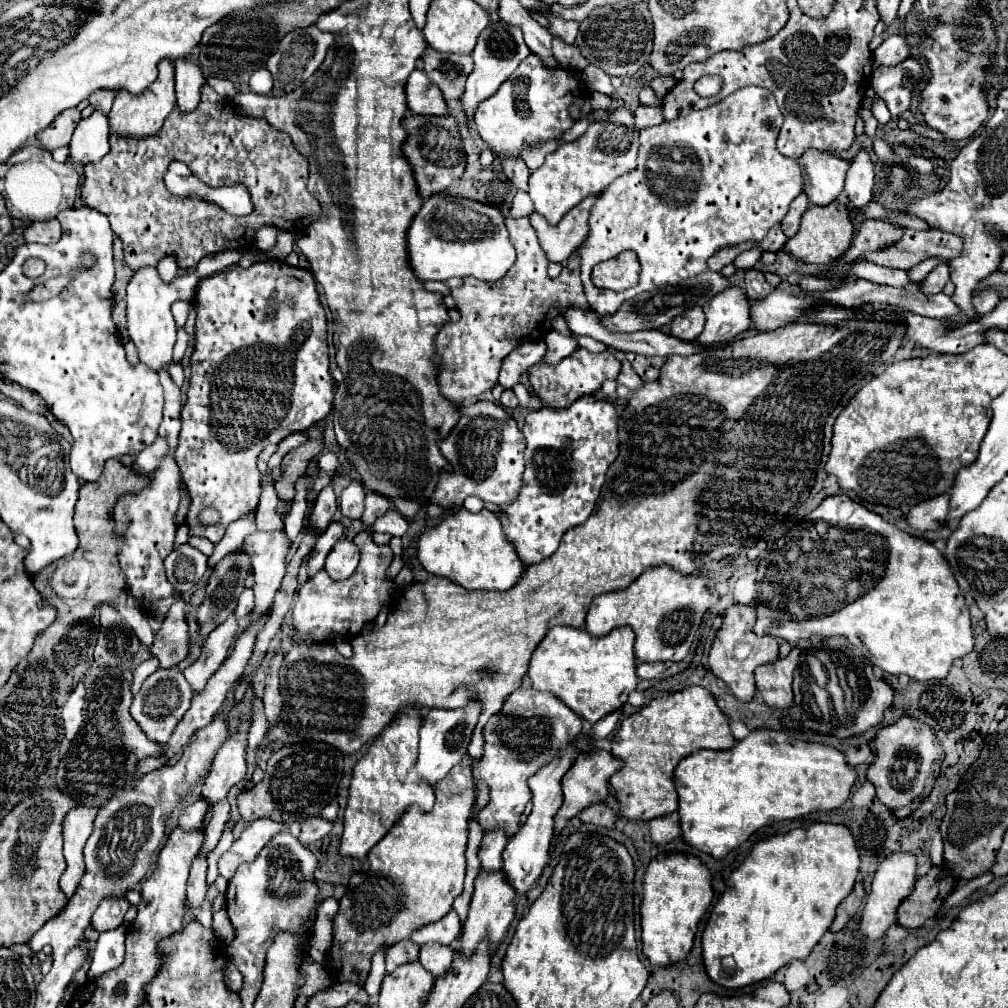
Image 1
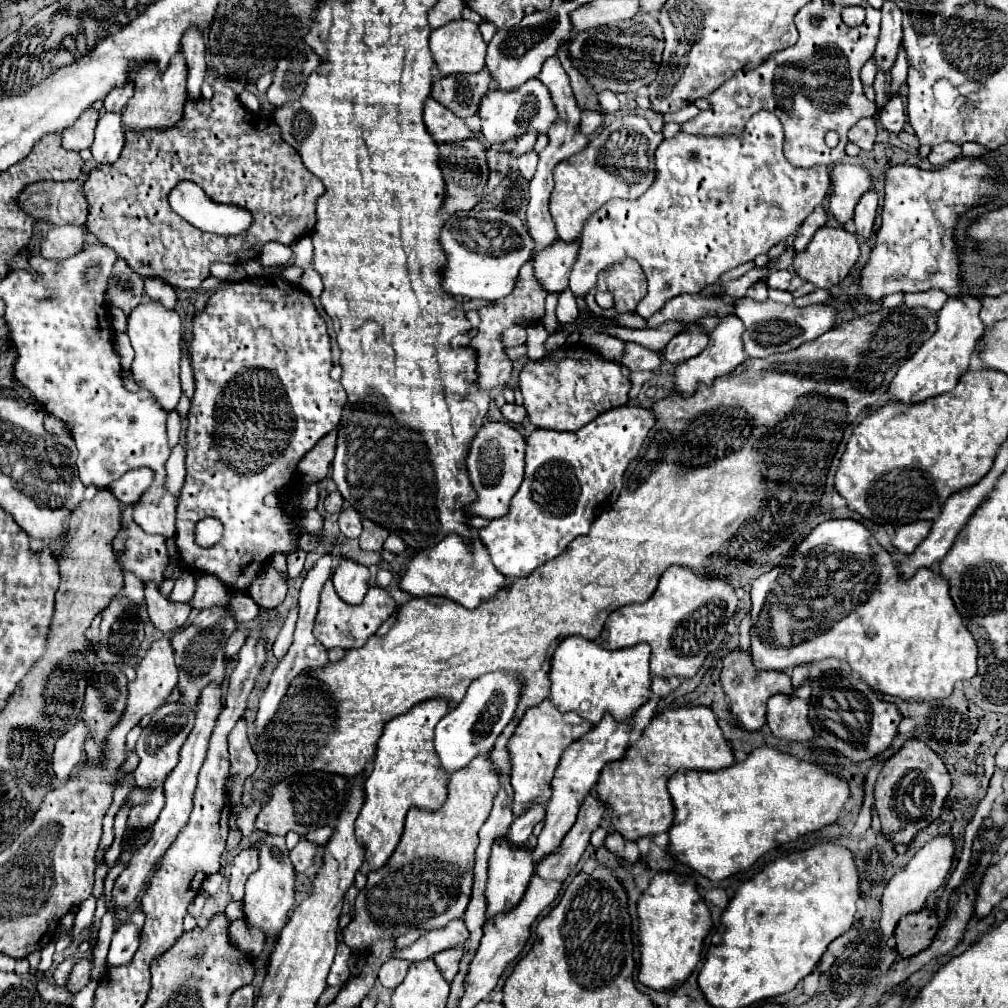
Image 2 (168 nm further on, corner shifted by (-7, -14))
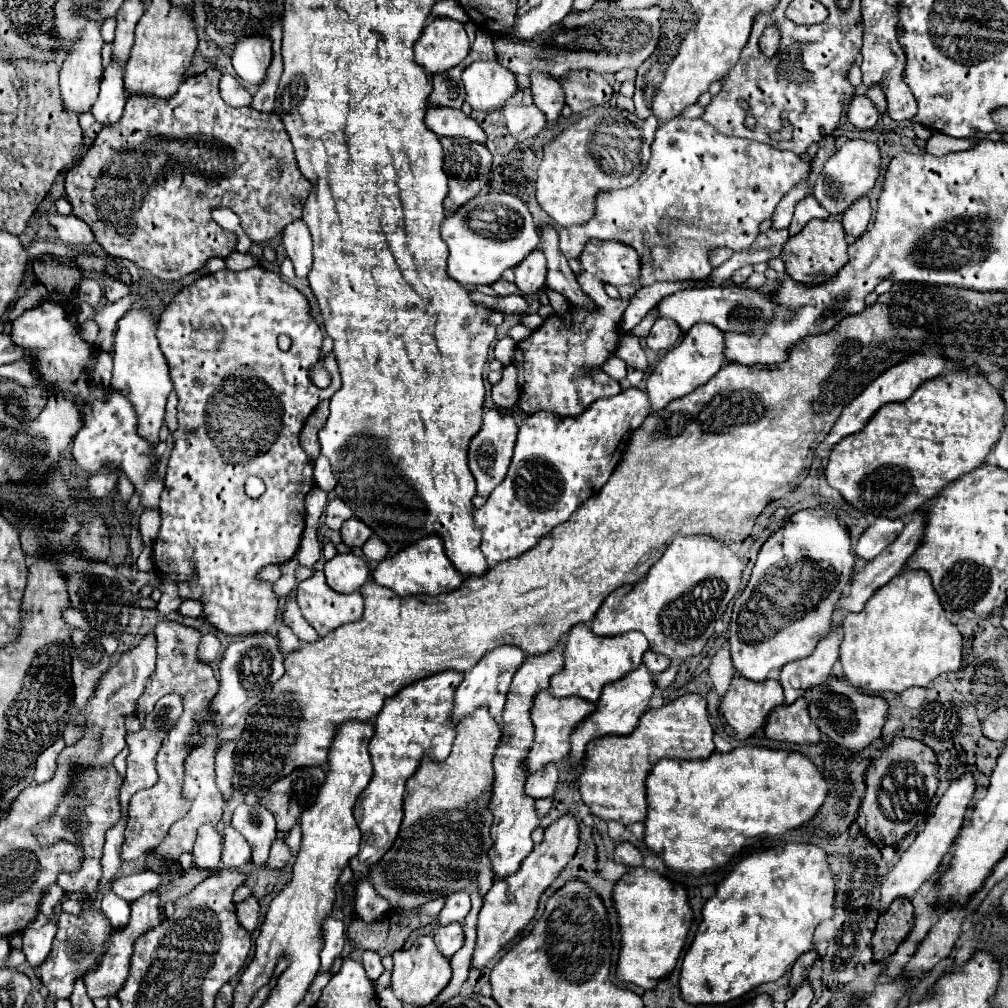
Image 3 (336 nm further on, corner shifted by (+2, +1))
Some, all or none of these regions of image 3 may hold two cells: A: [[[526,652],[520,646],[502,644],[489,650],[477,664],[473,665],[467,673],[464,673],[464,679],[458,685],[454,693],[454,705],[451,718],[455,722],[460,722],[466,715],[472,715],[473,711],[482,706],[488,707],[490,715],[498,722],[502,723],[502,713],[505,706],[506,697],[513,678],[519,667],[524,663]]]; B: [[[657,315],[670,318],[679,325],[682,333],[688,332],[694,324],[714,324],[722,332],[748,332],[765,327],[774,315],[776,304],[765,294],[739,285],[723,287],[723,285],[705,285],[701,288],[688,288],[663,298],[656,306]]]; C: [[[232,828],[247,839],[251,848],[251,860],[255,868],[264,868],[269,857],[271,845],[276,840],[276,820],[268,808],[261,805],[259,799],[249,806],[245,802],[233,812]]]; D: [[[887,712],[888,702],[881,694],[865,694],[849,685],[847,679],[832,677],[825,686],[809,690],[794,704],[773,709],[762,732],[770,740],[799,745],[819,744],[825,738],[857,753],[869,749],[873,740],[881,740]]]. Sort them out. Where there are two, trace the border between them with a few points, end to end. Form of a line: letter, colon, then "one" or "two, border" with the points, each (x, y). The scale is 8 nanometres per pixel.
A: one
B: one
C: one
D: two, border (805, 696), (808, 714), (823, 738)

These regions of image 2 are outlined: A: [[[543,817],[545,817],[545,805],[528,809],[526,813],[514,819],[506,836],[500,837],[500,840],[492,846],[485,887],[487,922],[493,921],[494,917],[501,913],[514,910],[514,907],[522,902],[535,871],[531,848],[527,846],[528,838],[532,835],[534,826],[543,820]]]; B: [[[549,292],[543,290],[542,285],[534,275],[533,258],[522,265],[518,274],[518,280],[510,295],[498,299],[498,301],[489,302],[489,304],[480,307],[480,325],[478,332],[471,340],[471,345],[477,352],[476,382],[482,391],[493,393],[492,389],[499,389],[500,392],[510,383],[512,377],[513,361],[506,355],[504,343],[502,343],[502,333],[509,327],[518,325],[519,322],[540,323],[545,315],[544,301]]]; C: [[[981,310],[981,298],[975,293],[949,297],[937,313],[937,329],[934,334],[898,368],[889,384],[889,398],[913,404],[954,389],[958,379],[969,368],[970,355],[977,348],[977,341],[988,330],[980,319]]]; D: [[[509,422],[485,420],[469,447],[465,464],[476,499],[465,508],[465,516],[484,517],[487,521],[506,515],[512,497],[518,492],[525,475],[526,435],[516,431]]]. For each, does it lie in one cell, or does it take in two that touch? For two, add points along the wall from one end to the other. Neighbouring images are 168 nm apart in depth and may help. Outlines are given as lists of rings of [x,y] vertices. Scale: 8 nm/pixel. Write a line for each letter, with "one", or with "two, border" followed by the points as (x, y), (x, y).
A: two, border (505, 836), (506, 843), (512, 848), (526, 846)
B: one
C: one
D: one

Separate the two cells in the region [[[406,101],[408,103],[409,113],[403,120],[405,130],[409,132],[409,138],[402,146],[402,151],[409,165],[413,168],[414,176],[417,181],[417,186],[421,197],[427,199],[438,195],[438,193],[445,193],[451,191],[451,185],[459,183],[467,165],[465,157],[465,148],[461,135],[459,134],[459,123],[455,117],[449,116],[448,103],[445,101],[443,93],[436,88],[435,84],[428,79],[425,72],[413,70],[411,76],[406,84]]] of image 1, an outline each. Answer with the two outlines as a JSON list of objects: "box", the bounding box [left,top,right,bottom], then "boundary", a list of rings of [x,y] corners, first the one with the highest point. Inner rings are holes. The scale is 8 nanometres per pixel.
[{"box":[406,70,449,117],"boundary":[[[413,70],[406,84],[406,101],[410,114],[434,117],[449,116],[443,93],[428,79],[425,72]]]},{"box":[402,113,467,199],"boundary":[[[408,113],[403,120],[409,138],[402,146],[402,151],[409,165],[413,168],[414,176],[421,197],[427,199],[451,191],[451,185],[459,183],[467,165],[465,148],[459,134],[459,123],[455,117],[434,117]]]}]

